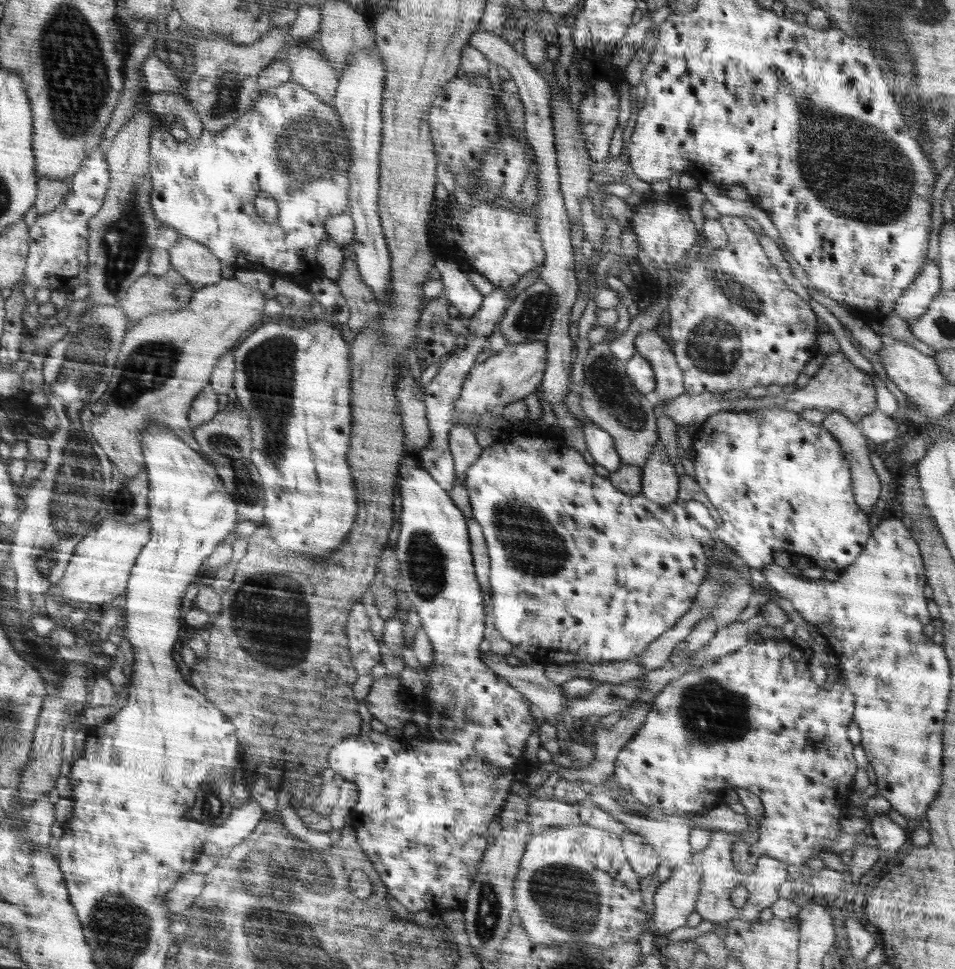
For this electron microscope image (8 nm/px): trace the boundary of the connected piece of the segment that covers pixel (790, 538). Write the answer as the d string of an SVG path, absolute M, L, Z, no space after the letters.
M774 407L763 408L762 410L748 411L720 411L710 415L706 421L697 425L696 431L692 434L692 445L690 449L694 452L694 466L696 478L695 481L702 487L702 490L709 498L708 505L713 509L717 519L718 526L713 534L720 540L724 540L730 548L736 549L736 553L752 568L762 570L773 563L772 554L774 551L788 552L790 554L803 554L810 557L816 566L823 570L834 570L842 572L846 566L850 566L859 558L858 554L865 550L866 543L869 540L870 522L868 522L868 513L864 511L852 496L850 488L850 469L846 453L838 450L838 440L833 436L824 425L816 425L799 417L799 413L790 412L789 409Z

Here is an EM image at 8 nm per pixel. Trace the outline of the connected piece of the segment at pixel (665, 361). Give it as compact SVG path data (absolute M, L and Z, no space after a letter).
M642 329L636 338L637 352L650 364L655 372L655 392L660 406L669 403L670 399L682 395L682 369L676 366L674 354L668 343L664 342L662 334L656 334L655 330Z

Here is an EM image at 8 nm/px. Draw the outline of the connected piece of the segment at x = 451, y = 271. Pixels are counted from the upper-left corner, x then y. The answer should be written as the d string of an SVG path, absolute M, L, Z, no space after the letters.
M438 259L434 266L440 272L443 292L449 305L458 309L461 318L465 317L468 320L477 315L485 297L469 280L460 263L454 259Z

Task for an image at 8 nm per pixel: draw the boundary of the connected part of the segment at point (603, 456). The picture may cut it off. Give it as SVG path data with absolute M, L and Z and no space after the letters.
M590 420L583 426L588 452L596 464L604 466L609 473L614 472L623 462L616 451L612 435Z

